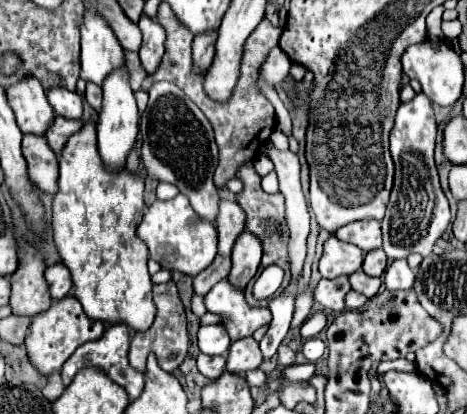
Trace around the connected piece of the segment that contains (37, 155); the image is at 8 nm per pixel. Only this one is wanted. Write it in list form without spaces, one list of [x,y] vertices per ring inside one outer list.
[[[23,136],[23,154],[29,164],[29,178],[31,182],[47,192],[57,192],[57,178],[59,178],[59,164],[55,152],[49,148],[45,136]]]

